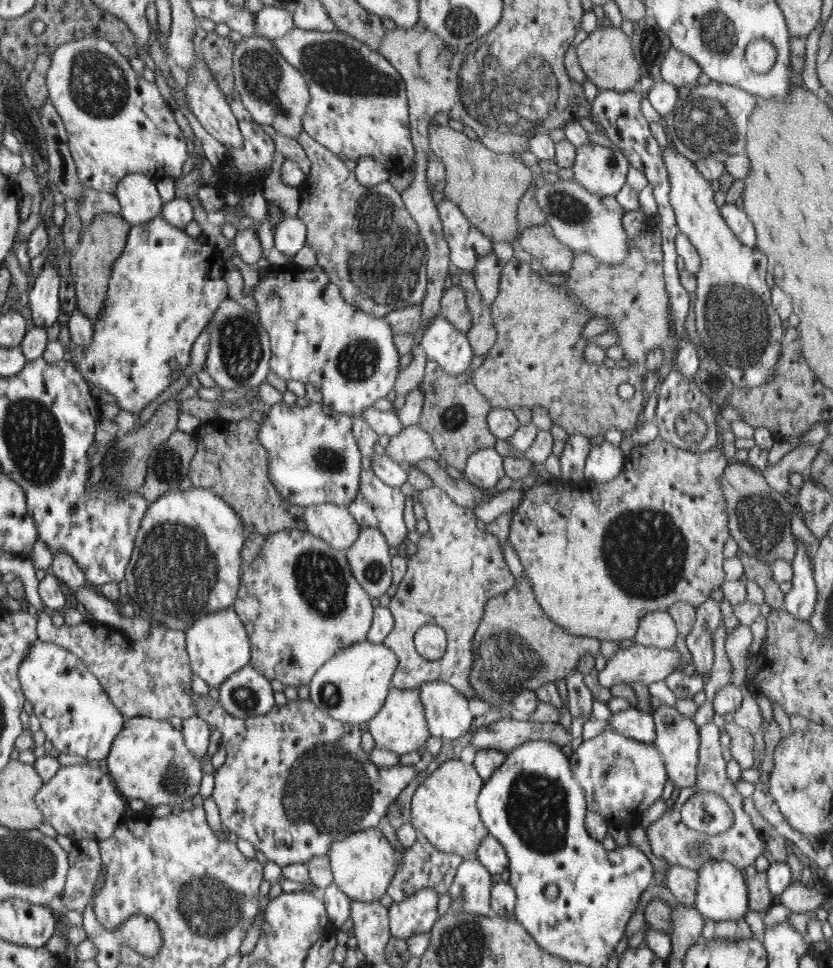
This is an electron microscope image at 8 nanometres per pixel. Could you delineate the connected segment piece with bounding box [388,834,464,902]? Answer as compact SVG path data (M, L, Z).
M418 834L414 844L403 850L400 869L397 870L388 894L392 897L393 902L400 902L426 888L432 888L439 896L444 895L452 885L457 868L463 860L457 854L436 850L422 834Z

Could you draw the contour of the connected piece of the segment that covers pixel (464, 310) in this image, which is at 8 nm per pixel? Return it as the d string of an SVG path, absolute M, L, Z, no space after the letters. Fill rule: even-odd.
M450 285L445 290L440 306L440 314L448 319L458 331L468 333L471 314L466 306L466 296L462 286Z

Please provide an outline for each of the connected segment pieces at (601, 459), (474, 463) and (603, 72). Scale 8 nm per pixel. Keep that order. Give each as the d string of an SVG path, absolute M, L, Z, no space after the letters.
M604 441L591 445L585 462L583 479L594 482L606 482L616 478L625 466L626 454L619 445Z
M494 448L477 450L469 457L462 472L472 485L479 486L480 489L492 488L505 476L503 458Z
M606 23L602 29L594 29L588 37L576 47L581 70L598 91L630 91L637 88L642 77L642 69L635 59L631 38L619 27Z

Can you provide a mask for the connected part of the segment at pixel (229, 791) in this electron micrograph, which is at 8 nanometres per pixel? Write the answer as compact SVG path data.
M194 694L193 702L196 702L197 716L204 722L207 722L212 729L218 730L222 734L221 746L226 749L226 762L220 769L216 770L213 796L214 803L220 810L220 819L222 826L228 833L233 833L238 838L249 840L256 850L261 850L268 861L275 862L281 867L288 865L297 865L298 863L307 864L308 861L317 856L327 856L334 841L341 841L351 834L360 832L364 829L374 829L378 826L380 818L386 814L390 802L396 800L396 796L410 785L416 776L415 766L394 766L391 771L380 768L368 760L368 754L360 748L360 725L354 723L340 722L333 716L326 714L312 700L300 699L288 700L283 706L276 705L270 712L264 716L252 718L236 718L229 712L226 712L216 697L210 695L201 696Z

